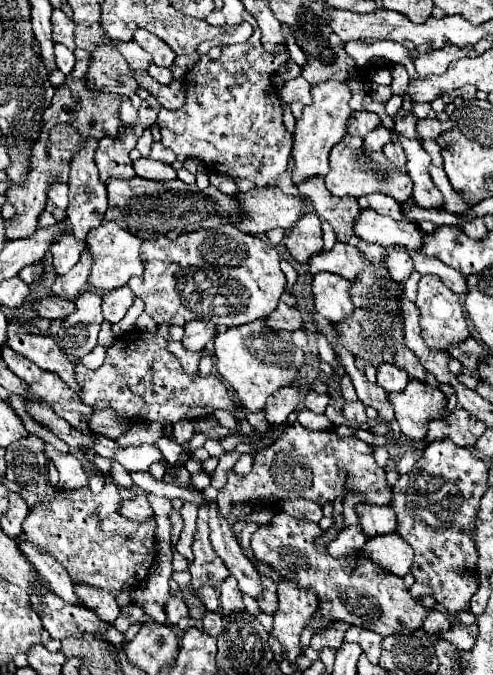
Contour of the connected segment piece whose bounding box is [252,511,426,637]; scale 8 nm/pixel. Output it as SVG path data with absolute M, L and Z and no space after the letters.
M284 511L276 513L272 525L258 527L252 535L252 551L256 559L270 565L280 577L294 581L298 587L314 589L314 593L318 593L318 613L314 613L314 621L308 623L314 635L338 621L346 625L362 625L382 637L422 627L426 607L420 599L410 595L402 578L386 573L362 553L338 559L328 555L326 547L316 545L316 539L322 535L324 531L318 523L300 521Z

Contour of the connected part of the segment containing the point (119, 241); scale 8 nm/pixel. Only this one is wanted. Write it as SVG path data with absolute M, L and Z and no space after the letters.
M114 221L102 223L100 227L92 229L86 237L86 245L88 245L88 253L92 257L92 269L90 269L90 277L88 277L88 285L92 289L112 291L112 289L124 287L132 275L142 277L142 273L144 273L144 265L140 261L142 241L138 237L134 237L132 233L114 225Z

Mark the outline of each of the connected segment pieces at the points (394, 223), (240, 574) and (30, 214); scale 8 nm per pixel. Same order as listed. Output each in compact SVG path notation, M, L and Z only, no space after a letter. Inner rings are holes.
M372 209L360 213L360 219L358 219L354 231L364 241L378 243L382 247L402 245L402 247L416 249L416 251L422 249L422 239L426 235L426 231L422 231L416 223L384 217Z
M208 487L204 491L202 503L210 507L210 543L214 545L214 551L218 557L224 561L228 571L236 577L240 591L246 591L254 599L260 595L260 575L256 567L250 563L250 559L244 555L242 547L238 545L238 539L228 523L226 517L218 513L218 503L216 503L216 489Z
M76 49L76 67L74 71L66 77L66 83L62 87L56 89L54 99L50 109L44 111L44 127L40 137L34 141L32 145L32 167L28 173L26 183L22 185L12 185L6 193L8 203L14 205L16 213L12 219L6 219L6 241L12 239L24 239L36 233L38 229L38 215L44 211L46 205L46 191L50 187L50 183L54 181L68 181L70 175L70 159L86 147L88 137L100 139L104 135L112 135L116 137L118 129L120 129L120 117L118 117L118 109L120 109L120 95L116 93L100 93L94 95L92 91L88 91L84 87L84 79L86 79L86 69L90 65L90 55L84 49ZM80 93L80 103L74 103L72 95Z

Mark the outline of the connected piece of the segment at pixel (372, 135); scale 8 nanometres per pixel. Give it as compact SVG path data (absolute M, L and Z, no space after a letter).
M380 125L380 129L374 129L374 131L370 131L370 133L366 135L366 139L364 139L364 149L366 149L366 151L382 151L382 147L384 147L386 143L390 143L390 141L392 141L392 133L390 133L386 127Z

